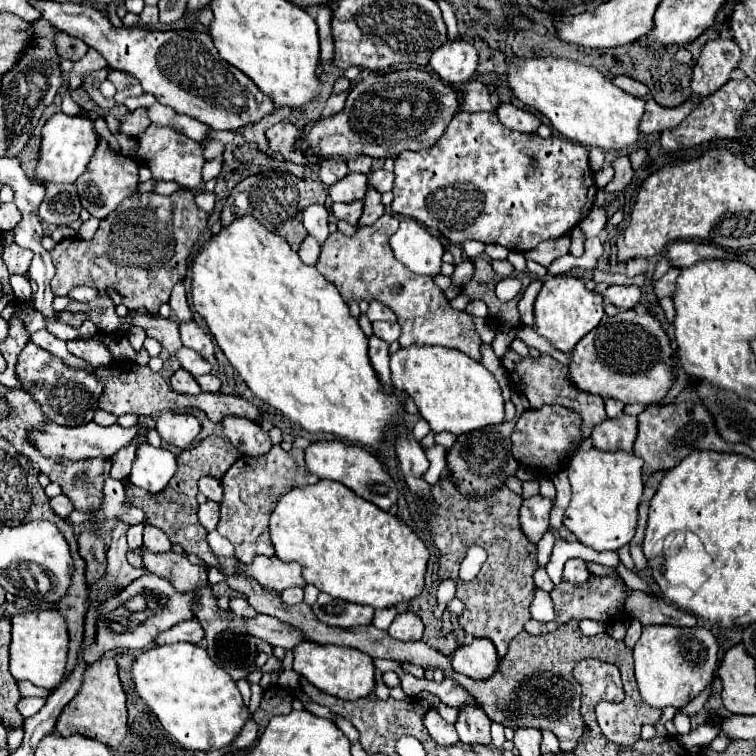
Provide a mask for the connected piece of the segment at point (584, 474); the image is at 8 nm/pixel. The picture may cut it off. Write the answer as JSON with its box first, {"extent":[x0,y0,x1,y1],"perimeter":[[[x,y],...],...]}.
{"extent":[563,450,643,552],"perimeter":[[[577,450],[567,466],[571,482],[571,502],[567,506],[563,524],[585,546],[597,552],[619,550],[629,544],[637,526],[637,506],[643,494],[641,458],[633,452],[603,452],[603,450]]]}

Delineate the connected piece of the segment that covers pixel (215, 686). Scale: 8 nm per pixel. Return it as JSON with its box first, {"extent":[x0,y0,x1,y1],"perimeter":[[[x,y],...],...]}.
{"extent":[131,642,251,752],"perimeter":[[[175,642],[139,654],[131,666],[131,680],[139,698],[159,718],[161,726],[189,750],[213,752],[229,746],[241,732],[245,720],[251,718],[237,684],[197,644]]]}

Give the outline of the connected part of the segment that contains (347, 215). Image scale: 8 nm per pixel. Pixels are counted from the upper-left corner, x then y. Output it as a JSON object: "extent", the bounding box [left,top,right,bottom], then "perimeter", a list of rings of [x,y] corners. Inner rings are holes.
{"extent":[331,200,363,224],"perimeter":[[[363,200],[359,202],[349,202],[349,204],[333,204],[331,212],[337,220],[345,220],[349,224],[357,224],[361,218],[361,210],[363,210]]]}

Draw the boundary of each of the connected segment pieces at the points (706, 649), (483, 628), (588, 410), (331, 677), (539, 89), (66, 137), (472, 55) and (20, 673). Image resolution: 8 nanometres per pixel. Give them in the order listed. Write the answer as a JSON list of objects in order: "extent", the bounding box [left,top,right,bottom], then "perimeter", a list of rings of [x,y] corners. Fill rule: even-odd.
[{"extent":[633,626,717,708],"perimeter":[[[643,626],[641,638],[633,648],[635,678],[641,698],[655,708],[685,708],[715,678],[717,638],[701,626]]]},{"extent":[423,476,537,658],"perimeter":[[[443,476],[435,486],[431,486],[431,504],[423,508],[431,542],[441,556],[437,580],[453,578],[457,582],[455,596],[465,604],[463,614],[457,618],[459,626],[465,634],[489,638],[495,644],[499,658],[507,654],[509,642],[531,618],[529,604],[537,590],[533,582],[533,572],[537,570],[537,546],[519,530],[521,502],[521,496],[513,494],[507,486],[495,488],[491,494],[479,498],[465,496],[457,490],[453,478]],[[471,542],[485,548],[487,560],[471,582],[463,582],[457,572]]]},{"extent":[503,350,607,440],"perimeter":[[[507,350],[505,358],[503,358],[503,366],[507,370],[507,374],[511,374],[511,382],[515,386],[517,392],[525,394],[531,408],[541,408],[545,404],[557,404],[557,406],[563,406],[563,408],[569,408],[569,410],[577,410],[577,414],[581,416],[583,420],[583,440],[589,438],[593,426],[597,426],[599,422],[603,422],[607,416],[605,416],[605,404],[603,404],[603,398],[599,396],[593,396],[593,394],[587,394],[587,392],[581,392],[577,390],[575,386],[571,386],[571,382],[567,380],[567,366],[559,364],[557,360],[553,360],[551,356],[547,354],[541,354],[539,358],[519,358],[513,350]]]},{"extent":[293,642,375,700],"perimeter":[[[317,642],[297,644],[293,648],[293,670],[299,676],[307,678],[315,688],[343,700],[359,700],[367,696],[375,686],[373,660],[355,648],[345,648],[335,644],[317,644]]]},{"extent":[507,56,645,150],"perimeter":[[[553,56],[517,58],[507,68],[507,88],[511,90],[511,96],[517,98],[517,102],[531,106],[539,110],[543,116],[547,116],[551,126],[571,142],[583,144],[587,148],[597,146],[601,150],[621,150],[633,146],[639,138],[639,120],[645,110],[645,100],[625,94],[609,78],[605,78],[599,70],[591,66],[583,66],[577,64],[575,60]]]},{"extent":[35,112,99,182],"perimeter":[[[63,112],[55,114],[43,126],[35,178],[41,182],[75,182],[87,170],[87,164],[97,144],[99,144],[99,136],[93,128],[93,122],[87,116],[67,116]]]},{"extent":[429,40,477,84],"perimeter":[[[447,40],[429,60],[431,68],[449,84],[471,80],[477,68],[477,50],[465,40]]]},{"extent":[9,610,67,690],"perimeter":[[[57,610],[21,612],[11,618],[11,646],[9,646],[9,672],[15,680],[29,680],[39,688],[51,690],[61,682],[67,662],[67,624]]]}]

